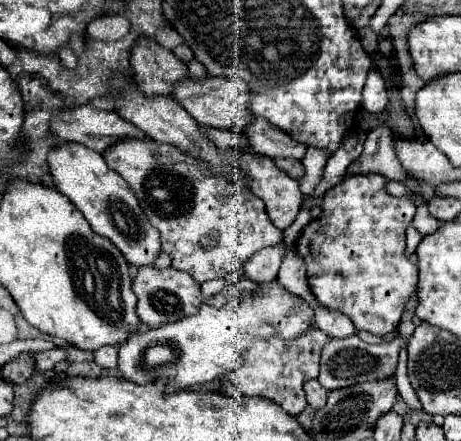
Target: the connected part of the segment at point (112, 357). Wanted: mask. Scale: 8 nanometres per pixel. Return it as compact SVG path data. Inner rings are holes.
M102 346L94 352L94 362L102 368L114 368L118 362L118 346Z

